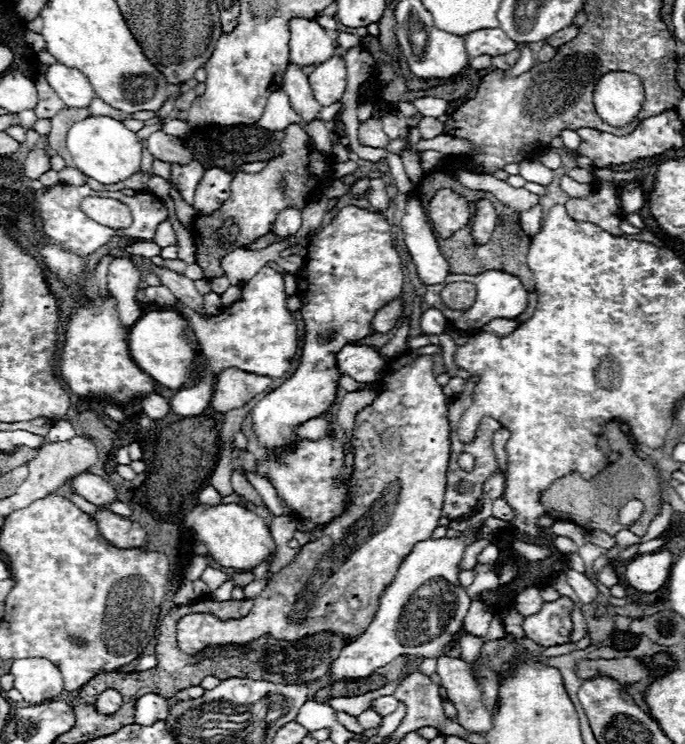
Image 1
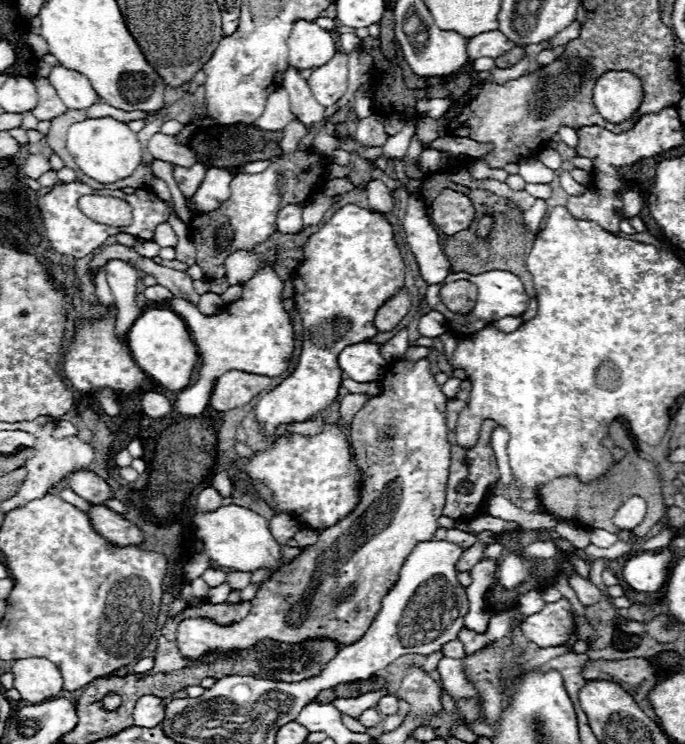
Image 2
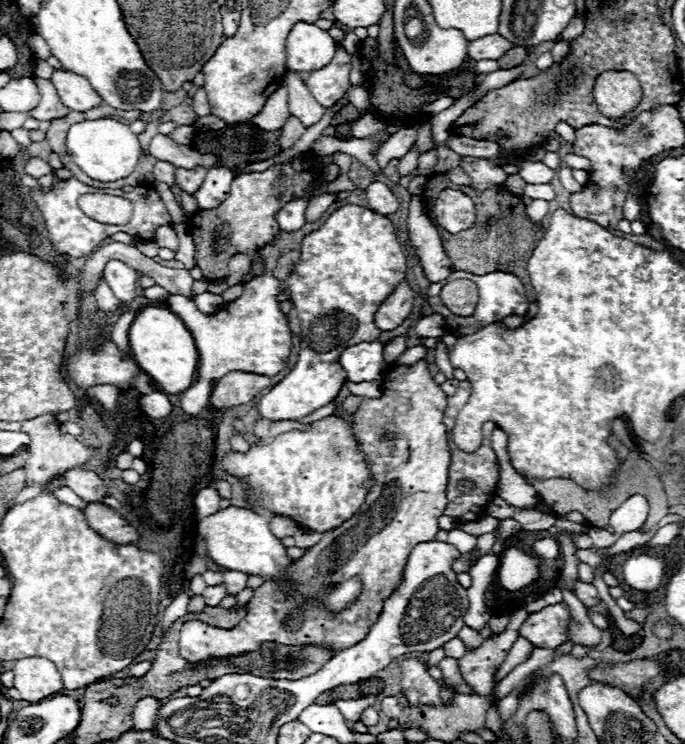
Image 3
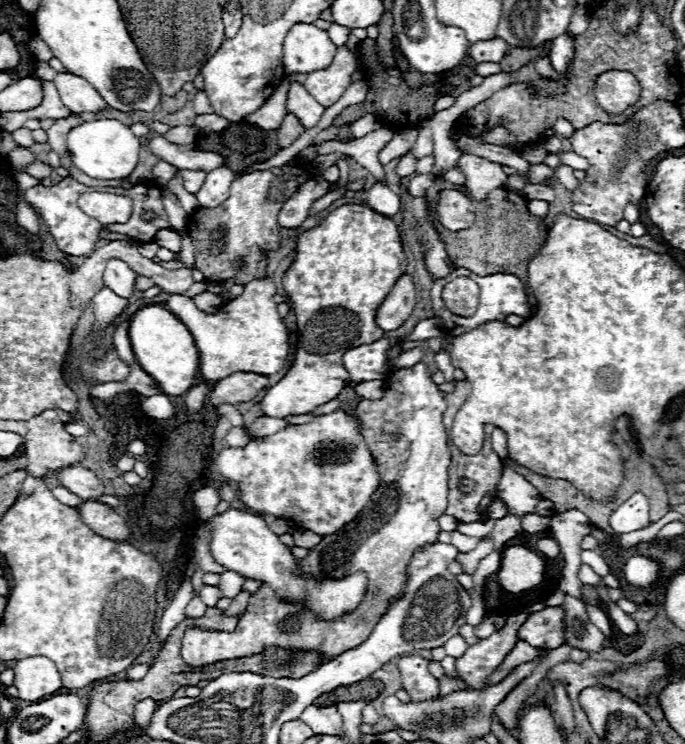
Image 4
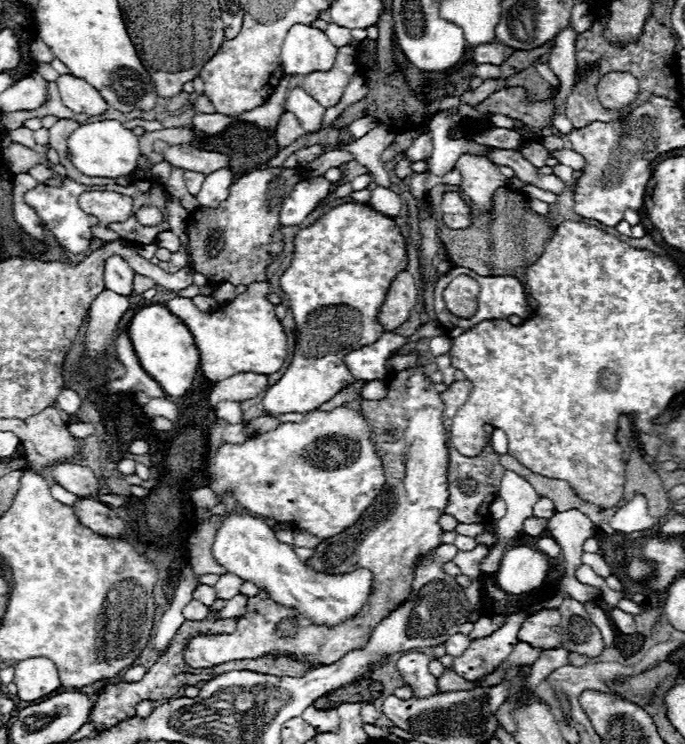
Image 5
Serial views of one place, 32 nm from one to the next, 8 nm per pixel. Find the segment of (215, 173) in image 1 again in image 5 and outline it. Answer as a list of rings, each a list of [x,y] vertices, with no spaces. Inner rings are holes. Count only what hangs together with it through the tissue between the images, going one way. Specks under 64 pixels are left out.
[[[220,168],[206,176],[200,192],[196,194],[196,200],[200,206],[216,208],[220,202],[228,198],[228,188],[234,182],[234,172],[230,168]]]

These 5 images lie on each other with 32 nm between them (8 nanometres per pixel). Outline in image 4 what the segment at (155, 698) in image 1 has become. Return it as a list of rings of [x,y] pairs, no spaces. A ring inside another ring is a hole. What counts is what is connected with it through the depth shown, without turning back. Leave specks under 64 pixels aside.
[[[152,698],[140,700],[140,702],[136,704],[136,710],[134,710],[134,722],[136,722],[140,728],[146,728],[146,726],[150,724],[150,718],[152,718],[152,714],[154,714],[156,708],[158,708],[158,706],[156,706],[156,700],[152,700]]]

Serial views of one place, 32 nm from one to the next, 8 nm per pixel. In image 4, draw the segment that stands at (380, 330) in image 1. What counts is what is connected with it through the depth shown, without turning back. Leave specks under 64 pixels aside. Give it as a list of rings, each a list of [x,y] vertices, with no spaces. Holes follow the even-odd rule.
[[[404,274],[392,288],[392,292],[386,296],[382,306],[376,312],[376,324],[382,330],[396,330],[402,326],[402,322],[412,314],[416,302],[416,290],[414,282],[408,274]]]

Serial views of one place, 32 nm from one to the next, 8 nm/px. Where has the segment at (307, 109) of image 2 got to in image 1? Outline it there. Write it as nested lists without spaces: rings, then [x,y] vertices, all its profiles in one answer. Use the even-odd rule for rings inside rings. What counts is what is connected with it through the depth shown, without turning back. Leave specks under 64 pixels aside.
[[[290,64],[282,76],[282,90],[288,94],[292,108],[304,118],[314,120],[320,118],[320,104],[312,96],[312,88],[308,82],[308,76],[298,64]]]

